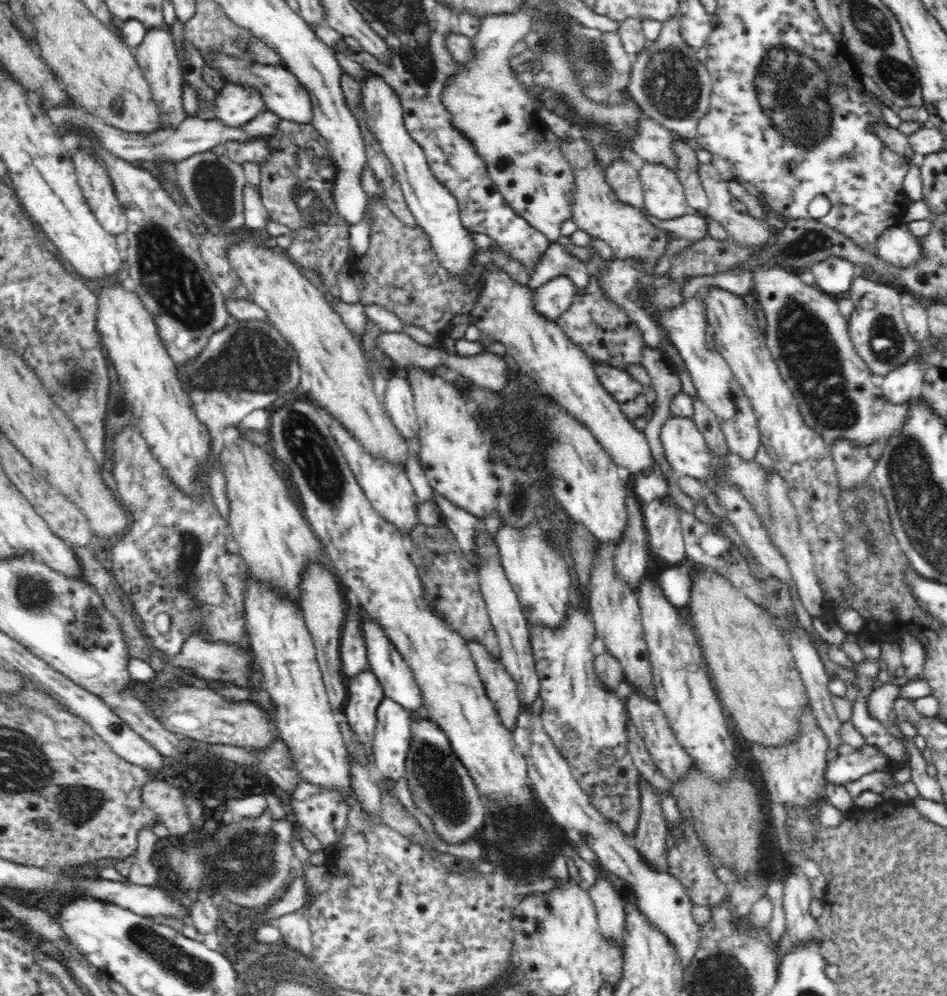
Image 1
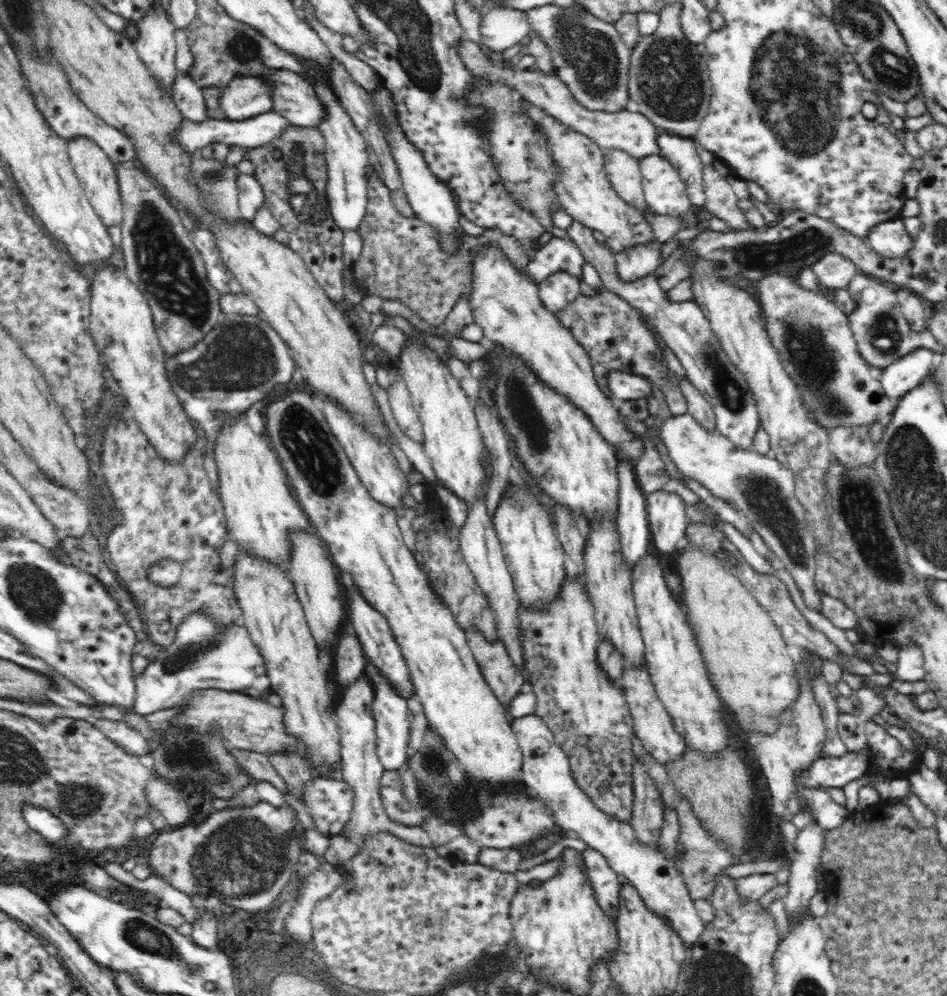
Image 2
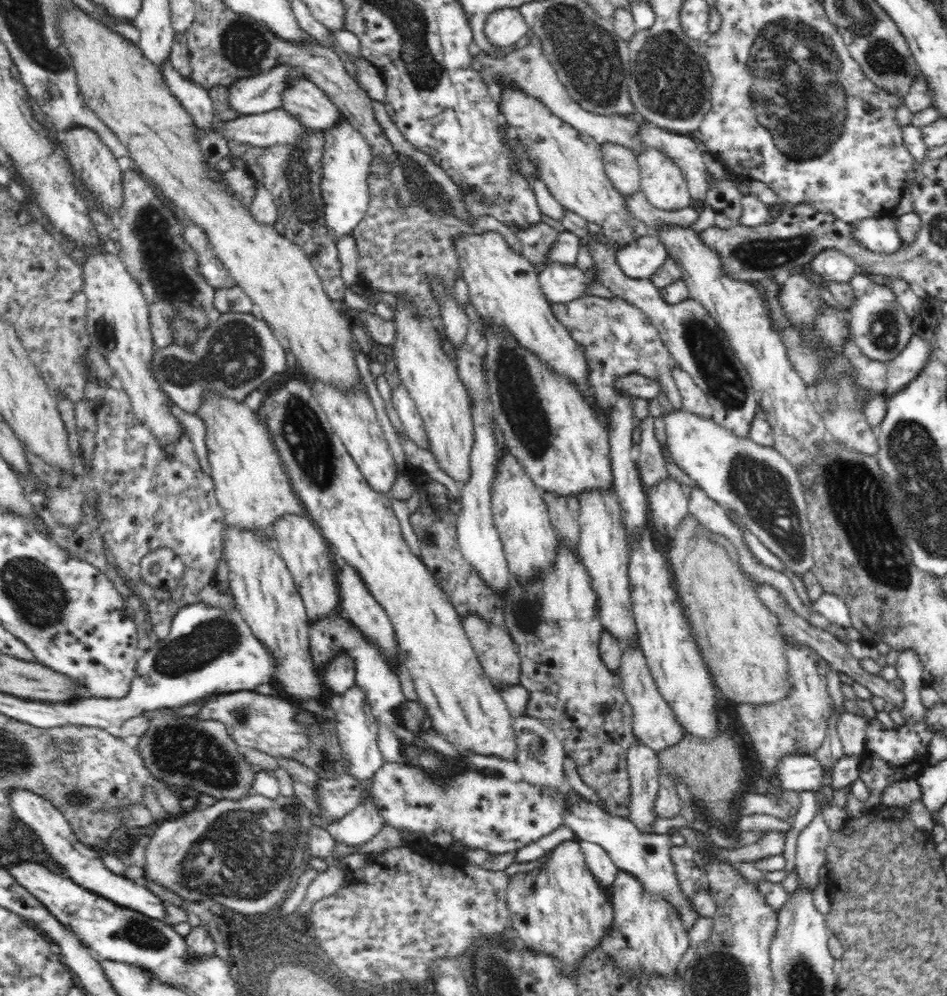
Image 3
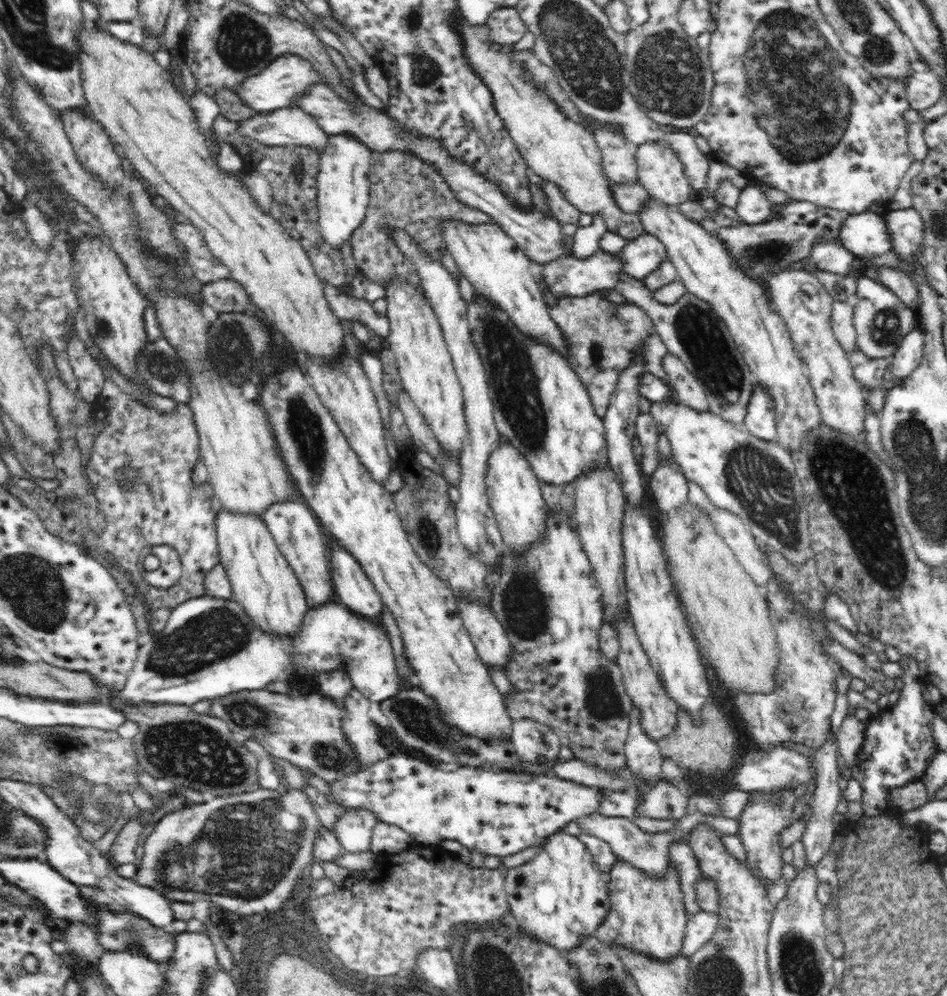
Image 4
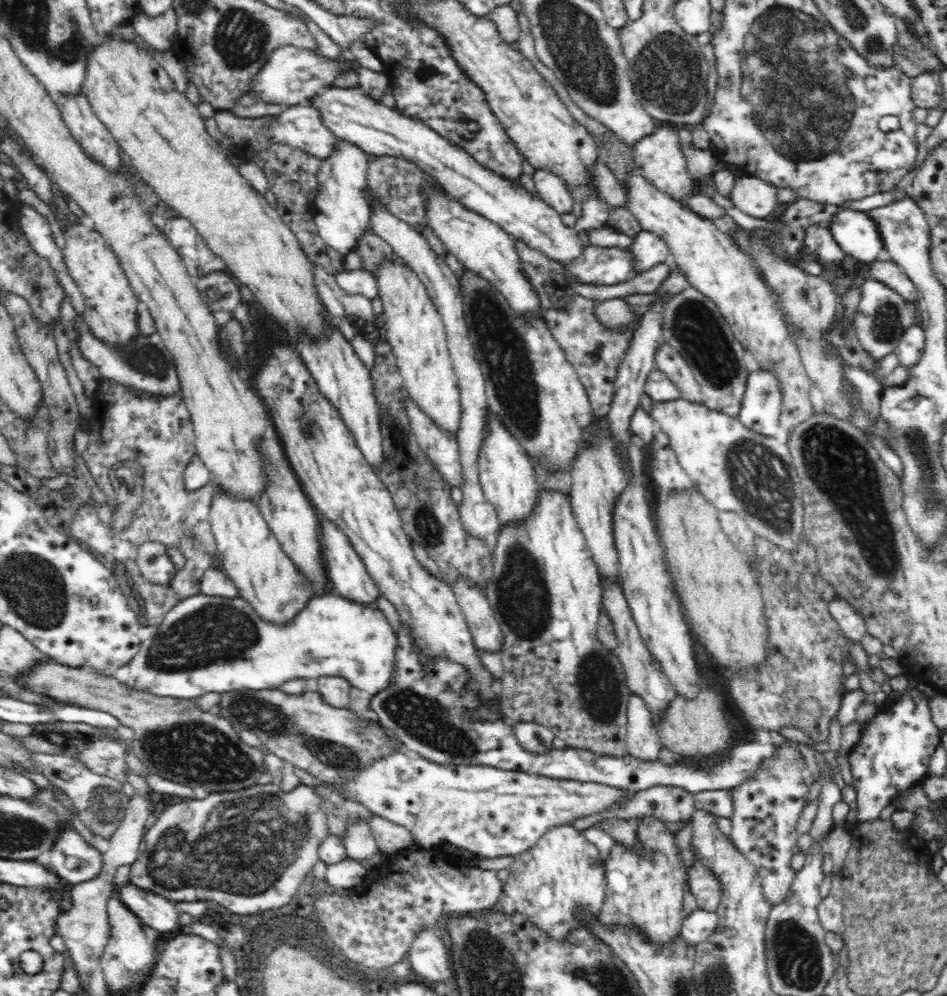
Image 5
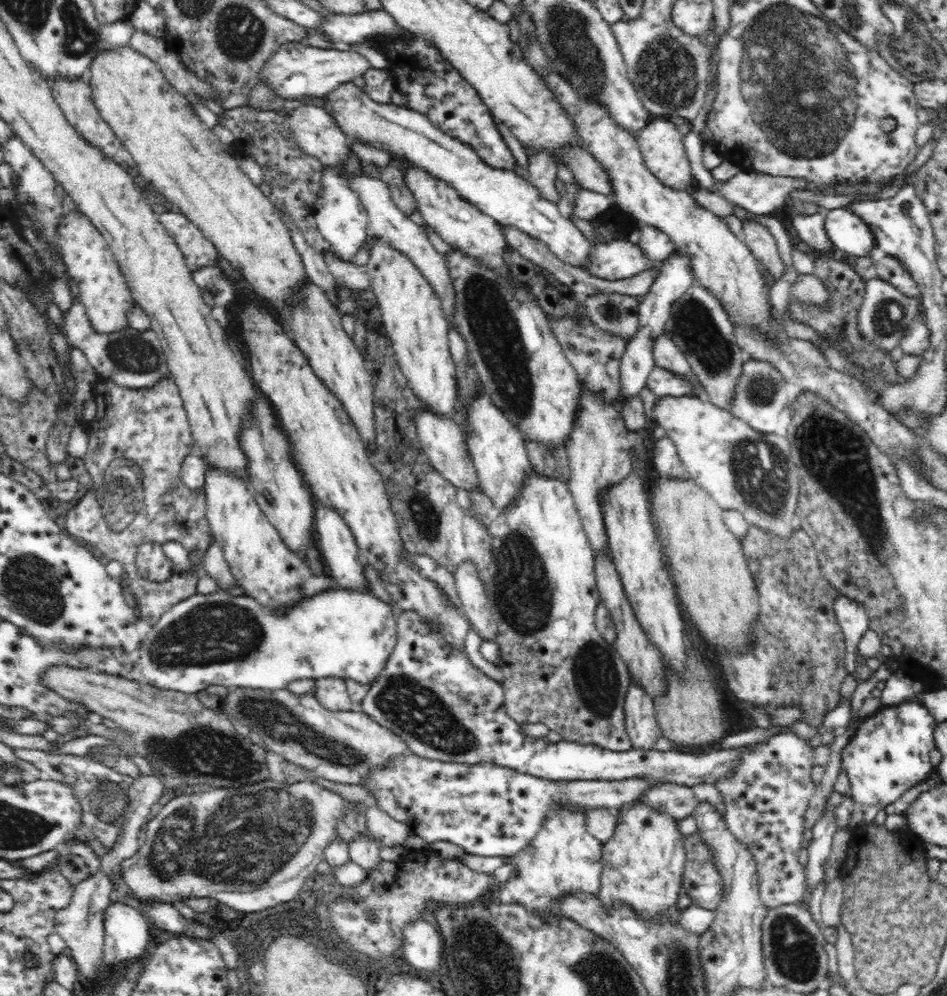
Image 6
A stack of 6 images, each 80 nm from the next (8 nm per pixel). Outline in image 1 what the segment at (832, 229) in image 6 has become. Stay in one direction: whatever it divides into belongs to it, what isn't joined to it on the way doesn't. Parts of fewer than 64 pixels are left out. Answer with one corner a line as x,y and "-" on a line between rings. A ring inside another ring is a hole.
905,222
884,230
877,243
877,253
882,261
900,268
912,267
925,256
920,238
910,232

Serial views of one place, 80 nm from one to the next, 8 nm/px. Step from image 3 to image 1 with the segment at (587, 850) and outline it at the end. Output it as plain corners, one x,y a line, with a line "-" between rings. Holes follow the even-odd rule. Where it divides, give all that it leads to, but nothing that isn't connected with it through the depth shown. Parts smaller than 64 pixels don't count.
602,873
597,874
597,881
587,887
590,893
592,902
594,903
599,930
604,935
604,938
615,940
615,944
624,946
624,913
623,896
620,896
610,881
606,881
602,877

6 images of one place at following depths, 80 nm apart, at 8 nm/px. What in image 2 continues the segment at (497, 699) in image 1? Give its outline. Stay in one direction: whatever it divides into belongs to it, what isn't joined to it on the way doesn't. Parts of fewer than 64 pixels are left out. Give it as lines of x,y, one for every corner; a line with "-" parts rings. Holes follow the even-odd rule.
468,628
465,633
488,686
508,711
512,698
524,686
522,670
515,667
499,638
496,638
496,642
488,642
478,628

